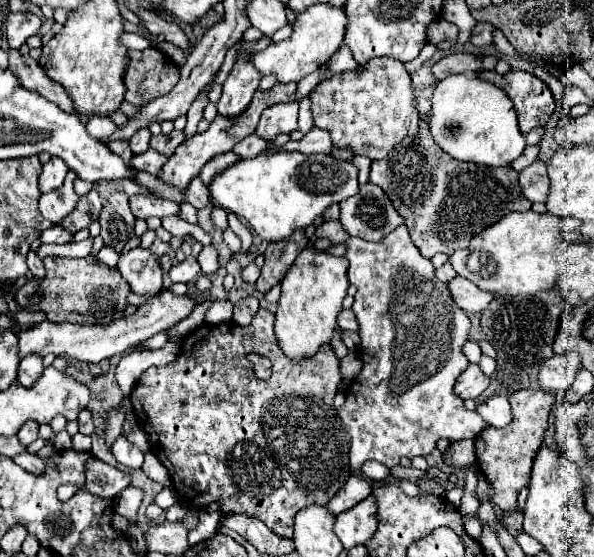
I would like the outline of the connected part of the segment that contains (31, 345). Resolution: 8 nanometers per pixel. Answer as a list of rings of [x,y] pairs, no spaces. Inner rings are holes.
[[[162,291],[160,295],[156,295],[150,303],[138,307],[138,311],[130,317],[122,317],[110,325],[72,325],[72,323],[50,323],[50,321],[42,321],[40,325],[16,333],[20,337],[20,359],[36,353],[40,357],[52,353],[56,357],[60,355],[68,355],[72,361],[86,361],[86,363],[100,363],[108,357],[114,355],[122,355],[126,349],[132,349],[134,345],[138,345],[144,339],[150,339],[152,335],[176,325],[178,321],[186,319],[192,309],[196,305],[200,305],[202,301],[194,295],[176,295],[172,291]]]

